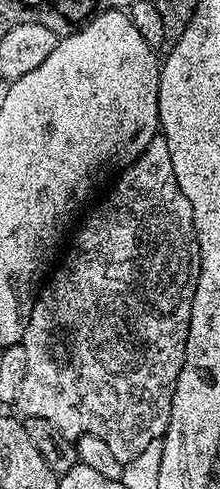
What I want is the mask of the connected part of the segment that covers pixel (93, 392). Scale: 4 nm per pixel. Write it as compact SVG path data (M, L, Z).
M161 135L154 137L152 143L148 143L146 150L137 159L117 174L117 179L118 182L111 187L110 194L95 207L94 214L79 227L78 234L75 235L74 242L71 243L70 250L62 261L62 266L49 274L48 280L37 294L21 341L24 355L28 355L28 371L24 374L24 384L20 387L16 409L19 409L17 412L23 418L48 419L48 423L52 423L52 427L56 427L56 431L60 431L65 437L77 439L87 436L104 439L112 455L116 455L118 461L125 463L136 459L136 455L140 455L140 451L144 451L148 443L161 441L166 435L166 428L172 415L172 399L176 383L186 358L192 299L196 295L196 283L202 270L202 252L194 230L192 203L184 195L184 191L180 191L180 183L176 183L176 171L172 171L172 154L168 152L165 137Z

